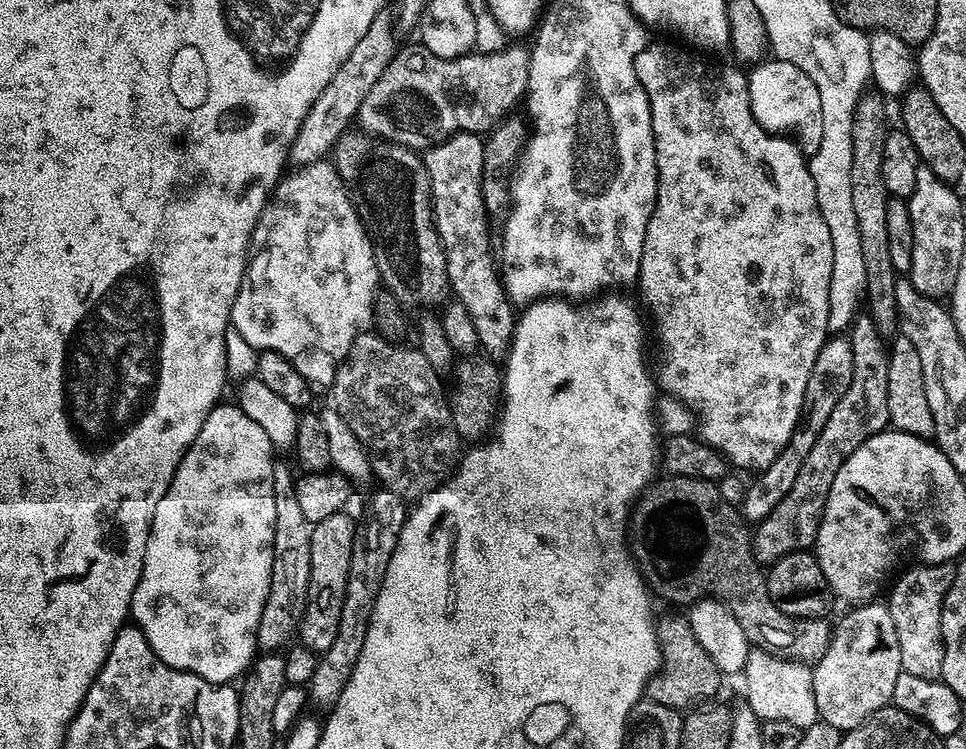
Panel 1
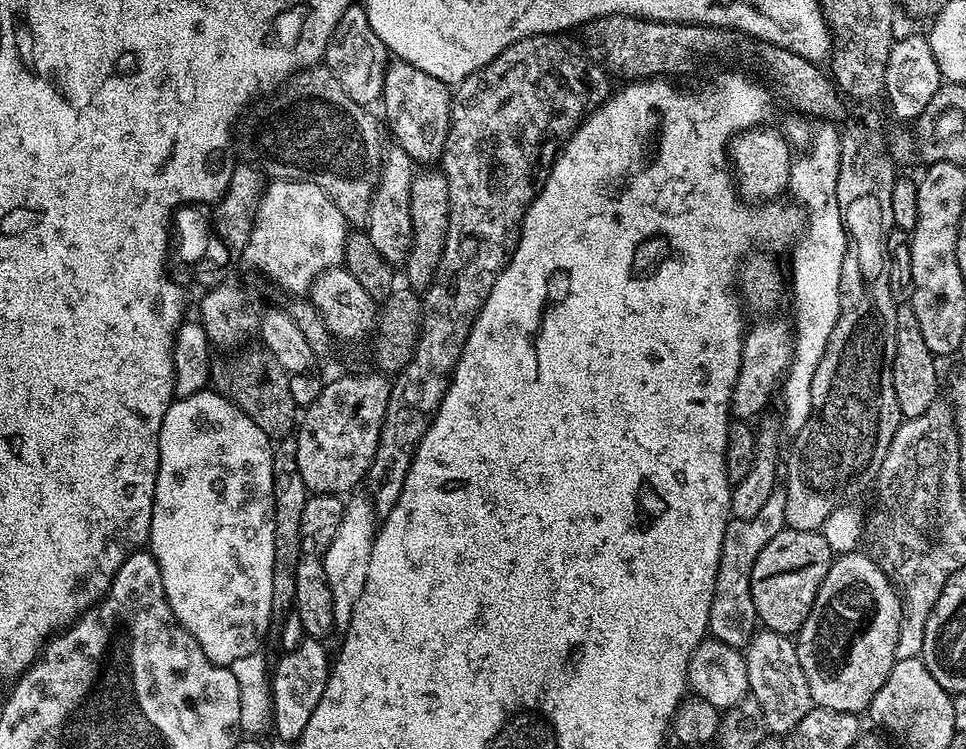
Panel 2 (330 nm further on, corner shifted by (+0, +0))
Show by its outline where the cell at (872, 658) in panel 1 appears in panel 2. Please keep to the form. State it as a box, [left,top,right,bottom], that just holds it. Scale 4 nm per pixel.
[794,550,900,714]

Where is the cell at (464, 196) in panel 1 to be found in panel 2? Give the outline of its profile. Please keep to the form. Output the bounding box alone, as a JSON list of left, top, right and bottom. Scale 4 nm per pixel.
[382,59,452,161]

